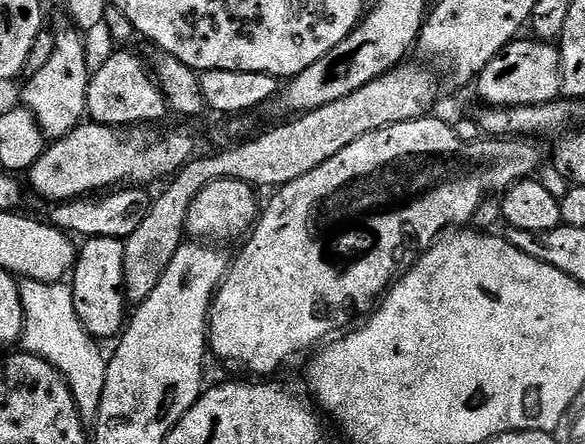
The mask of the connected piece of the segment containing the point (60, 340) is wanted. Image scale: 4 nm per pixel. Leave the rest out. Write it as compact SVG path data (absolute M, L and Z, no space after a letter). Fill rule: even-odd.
M26 279L19 284L19 289L24 310L23 350L54 365L72 391L80 418L85 421L95 420L98 405L102 405L102 389L106 389L108 359L100 352L101 344L82 325L78 309L74 309L71 286L64 281L43 283Z

